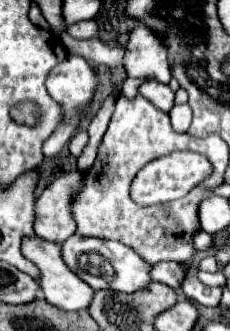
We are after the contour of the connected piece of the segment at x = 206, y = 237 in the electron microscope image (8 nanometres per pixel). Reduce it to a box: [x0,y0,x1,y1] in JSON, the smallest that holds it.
[193,230,214,251]

